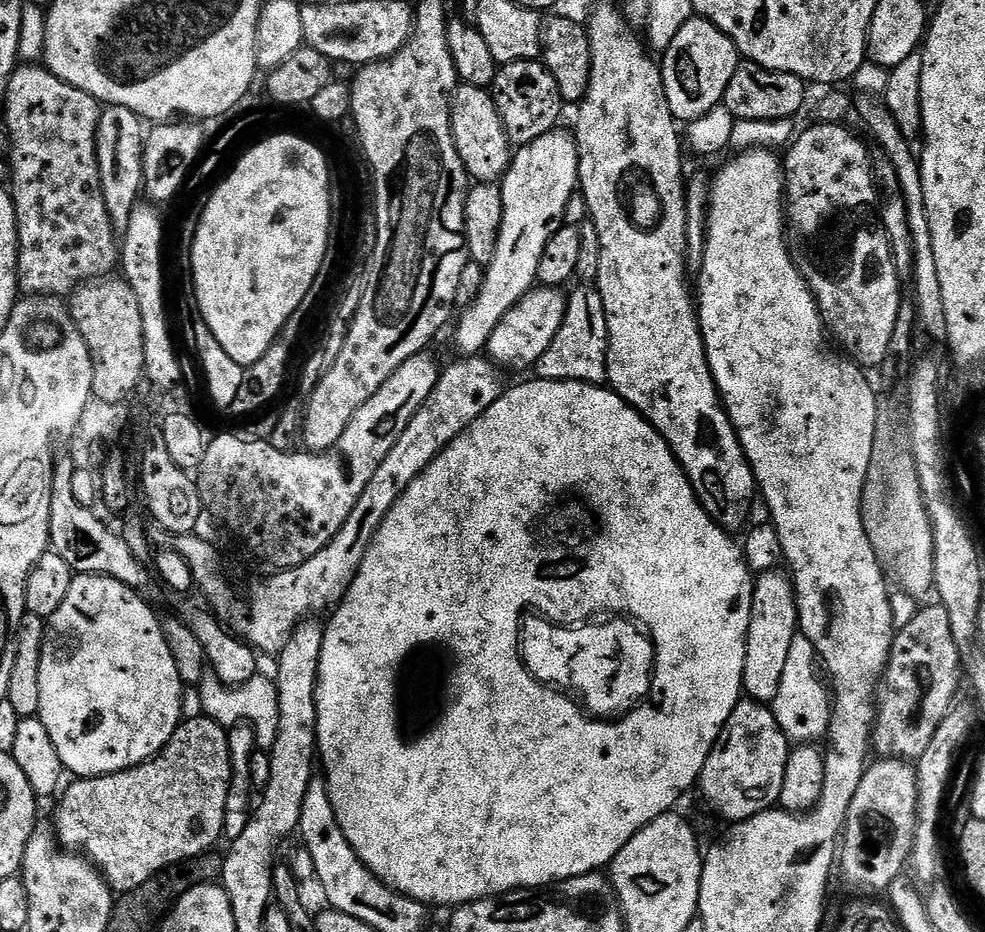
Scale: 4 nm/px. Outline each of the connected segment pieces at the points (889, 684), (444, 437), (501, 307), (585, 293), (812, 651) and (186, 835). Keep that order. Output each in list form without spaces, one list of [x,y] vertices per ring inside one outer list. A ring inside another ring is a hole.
[[[935,604],[935,606],[924,607],[917,611],[914,618],[908,622],[908,624],[899,627],[899,630],[895,633],[892,641],[891,658],[888,660],[888,669],[885,672],[884,683],[881,683],[878,689],[877,699],[877,713],[876,719],[873,721],[873,733],[872,743],[873,749],[876,750],[881,757],[893,757],[896,755],[901,759],[914,762],[927,751],[930,742],[932,742],[932,736],[934,736],[939,724],[943,721],[944,717],[951,711],[953,707],[952,700],[958,690],[960,684],[960,663],[962,663],[962,657],[959,650],[955,646],[954,638],[951,636],[950,622],[948,621],[947,610],[941,604]]]
[[[460,358],[457,364],[439,373],[434,390],[424,399],[424,405],[410,418],[398,442],[386,454],[375,483],[389,484],[403,490],[415,476],[420,475],[454,438],[461,436],[484,413],[498,395],[493,365],[484,358]],[[484,359],[484,360],[480,360]],[[492,367],[492,368],[491,368]]]
[[[553,130],[542,134],[532,144],[525,144],[515,153],[509,163],[507,172],[502,177],[500,193],[502,194],[502,226],[498,234],[498,242],[494,250],[494,258],[486,266],[484,285],[475,300],[463,309],[464,317],[456,328],[456,344],[464,354],[480,354],[487,349],[488,339],[496,333],[496,327],[503,322],[505,314],[525,296],[531,292],[537,283],[539,263],[542,262],[544,251],[547,248],[549,236],[554,232],[556,219],[564,215],[572,193],[577,191],[580,179],[580,151],[576,149],[576,138],[571,131],[560,132]]]
[[[592,286],[577,287],[573,296],[567,297],[568,308],[564,311],[564,321],[552,345],[542,354],[535,365],[535,375],[541,380],[581,380],[584,384],[603,385],[608,378],[608,319],[599,291]]]
[[[798,632],[791,640],[778,693],[770,703],[770,711],[779,728],[794,744],[808,744],[816,742],[820,737],[824,738],[831,724],[832,704],[829,693],[827,696],[824,692],[818,692],[818,682],[814,676],[814,662],[817,663],[817,660],[816,648],[803,633]]]
[[[200,714],[197,720],[185,719],[176,727],[176,732],[170,738],[168,745],[160,751],[160,755],[153,756],[144,764],[139,764],[136,768],[127,768],[121,772],[115,772],[109,776],[93,776],[91,778],[76,778],[71,782],[68,789],[63,789],[64,797],[60,800],[60,805],[56,808],[56,832],[60,835],[60,840],[68,848],[81,848],[81,853],[86,854],[100,869],[107,887],[123,894],[133,892],[135,888],[141,888],[149,880],[157,879],[167,868],[172,868],[175,864],[184,864],[187,860],[192,860],[195,856],[200,856],[203,852],[208,852],[224,836],[224,823],[226,822],[226,800],[228,791],[231,788],[232,762],[230,746],[228,745],[228,732],[226,728],[211,717]]]

